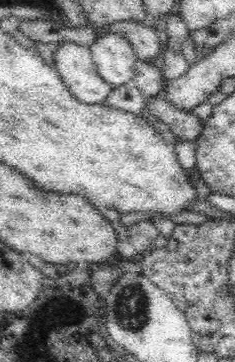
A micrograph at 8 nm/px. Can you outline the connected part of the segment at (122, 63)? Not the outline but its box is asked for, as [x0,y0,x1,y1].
[88,32,137,86]

